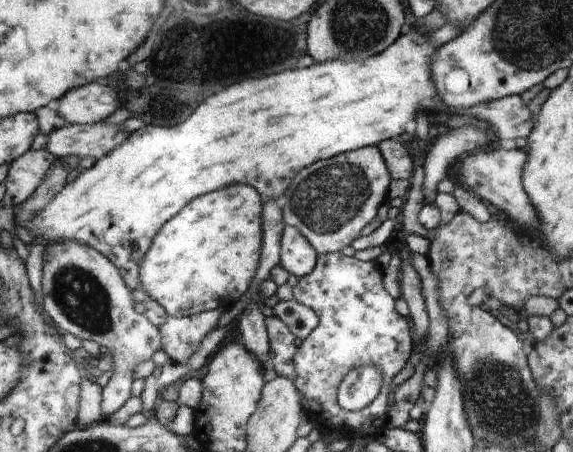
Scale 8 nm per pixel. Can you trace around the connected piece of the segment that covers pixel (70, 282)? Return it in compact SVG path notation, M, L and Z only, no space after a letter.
M62 240L46 247L43 264L43 303L53 321L65 333L96 341L113 356L114 375L103 387L104 420L118 413L131 397L133 371L144 360L161 349L157 326L142 313L136 313L132 294L124 283L121 269L99 249L79 242Z

